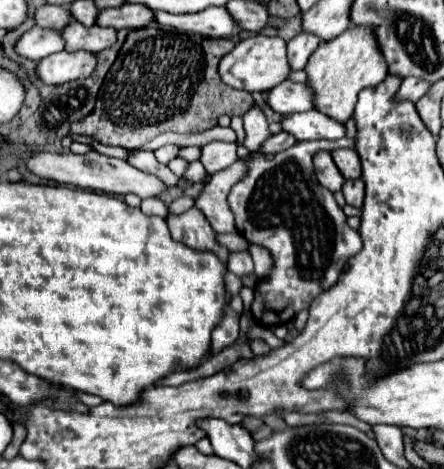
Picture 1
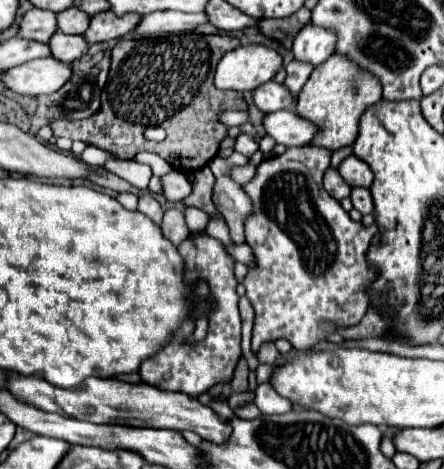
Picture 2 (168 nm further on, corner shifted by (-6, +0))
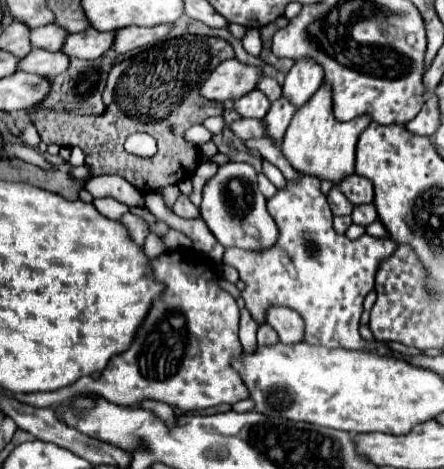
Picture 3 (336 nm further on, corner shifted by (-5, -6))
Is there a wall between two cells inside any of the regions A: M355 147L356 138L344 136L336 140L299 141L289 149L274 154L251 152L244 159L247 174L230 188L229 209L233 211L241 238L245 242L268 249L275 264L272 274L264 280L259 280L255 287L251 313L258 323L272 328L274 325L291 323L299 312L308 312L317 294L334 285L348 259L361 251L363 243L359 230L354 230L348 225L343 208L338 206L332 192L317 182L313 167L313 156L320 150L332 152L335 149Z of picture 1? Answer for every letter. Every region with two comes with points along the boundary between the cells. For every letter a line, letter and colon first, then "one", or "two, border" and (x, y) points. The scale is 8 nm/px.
A: one

